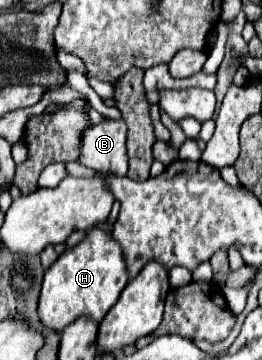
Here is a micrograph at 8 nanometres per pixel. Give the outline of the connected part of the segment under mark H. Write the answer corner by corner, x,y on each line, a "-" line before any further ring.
92,226
82,242
78,242
74,248
66,248
66,252
56,260
56,264
52,264
44,272
38,304
40,320
54,332
62,332
78,316
90,316
100,322
104,314
116,304
126,284
128,272
120,244
112,240
110,232

